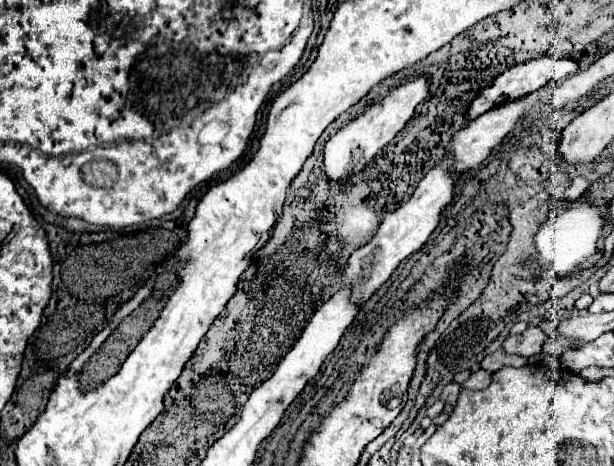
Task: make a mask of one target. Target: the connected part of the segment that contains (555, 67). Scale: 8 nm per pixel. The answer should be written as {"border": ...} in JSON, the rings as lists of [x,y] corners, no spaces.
{"border":[[[540,56],[540,58],[536,58],[536,60],[528,60],[528,62],[524,62],[524,64],[516,64],[516,66],[512,66],[510,70],[506,70],[502,76],[498,76],[498,78],[492,82],[492,86],[484,88],[484,90],[472,100],[466,118],[468,118],[468,120],[474,120],[474,118],[478,118],[480,114],[488,112],[490,108],[494,108],[494,106],[498,106],[498,104],[504,104],[504,102],[516,100],[516,98],[520,98],[520,96],[524,96],[524,94],[536,92],[538,88],[544,88],[546,84],[550,84],[550,82],[554,82],[554,80],[568,78],[568,76],[576,74],[578,70],[580,70],[580,66],[578,66],[578,60],[574,60],[574,58],[554,60],[554,58],[550,58],[550,56]]]}

